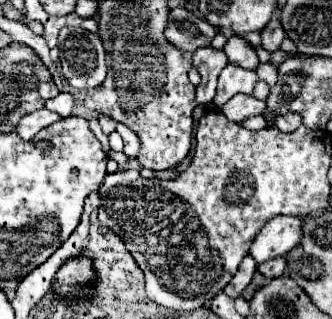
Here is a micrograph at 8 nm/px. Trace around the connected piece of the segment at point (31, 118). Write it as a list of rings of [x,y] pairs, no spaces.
[[[46,108],[36,110],[36,112],[26,114],[26,116],[22,118],[24,128],[22,128],[22,124],[18,124],[16,134],[18,134],[22,140],[32,140],[32,138],[34,138],[34,134],[36,134],[38,130],[46,128],[48,124],[52,124],[52,122],[56,122],[56,120],[60,120],[60,116],[58,116],[58,114],[54,114],[54,112],[48,112]]]

